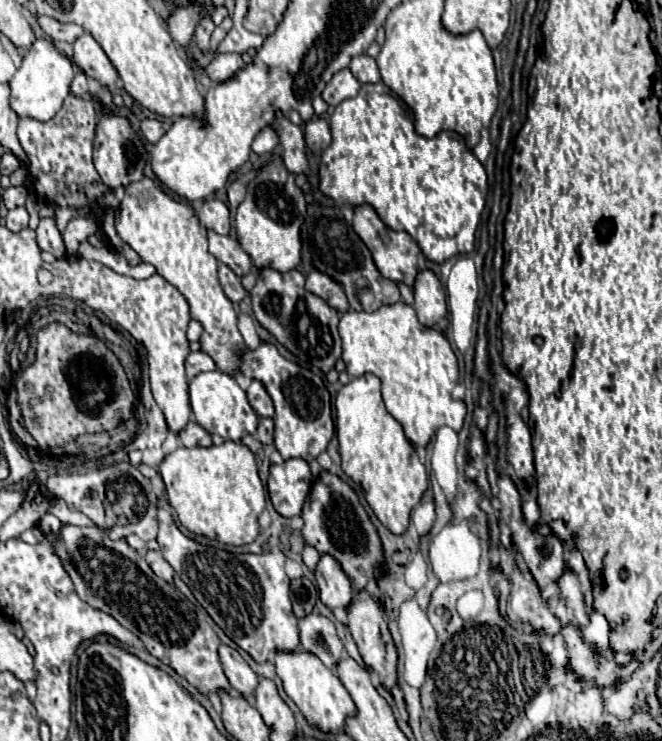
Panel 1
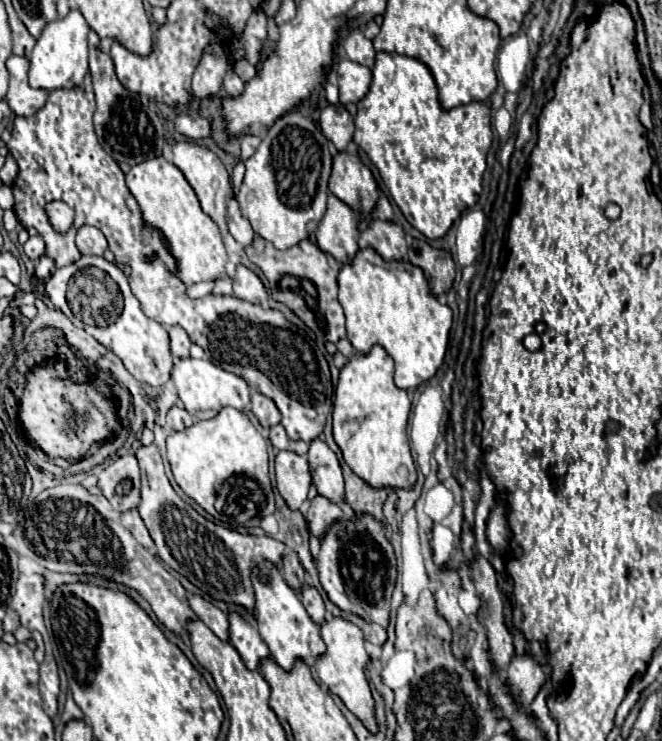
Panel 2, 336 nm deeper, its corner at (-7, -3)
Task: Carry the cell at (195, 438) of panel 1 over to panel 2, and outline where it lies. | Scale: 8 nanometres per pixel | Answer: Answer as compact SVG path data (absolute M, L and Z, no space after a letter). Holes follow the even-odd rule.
M173 405L167 413L167 425L173 429L173 431L183 431L185 427L191 427L193 425L193 417L183 409L183 407L177 407Z

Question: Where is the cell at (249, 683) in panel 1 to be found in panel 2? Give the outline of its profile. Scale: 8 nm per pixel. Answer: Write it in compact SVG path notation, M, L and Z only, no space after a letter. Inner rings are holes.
M189 593L189 605L195 611L195 615L219 637L219 639L229 639L229 621L227 615L215 607L213 603L205 601L203 597L199 597L197 593Z

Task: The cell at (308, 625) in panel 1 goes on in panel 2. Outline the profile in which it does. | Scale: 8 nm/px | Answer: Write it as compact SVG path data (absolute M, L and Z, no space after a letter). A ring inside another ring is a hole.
M307 583L301 587L301 603L305 605L309 617L317 625L321 625L325 621L325 605L323 605L323 599L321 599L321 595L319 595L319 591L315 587L311 587Z

